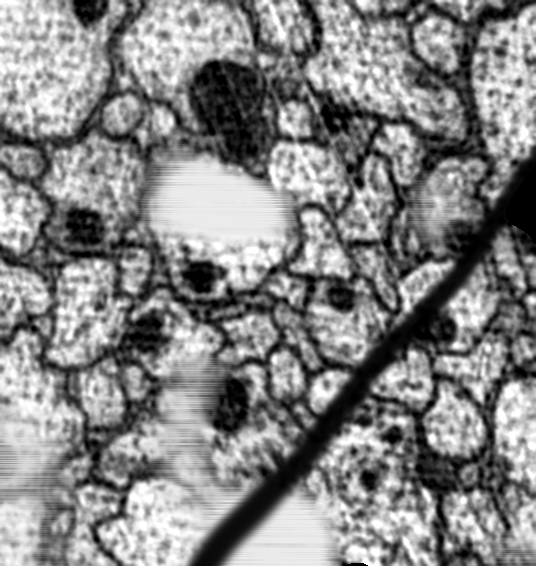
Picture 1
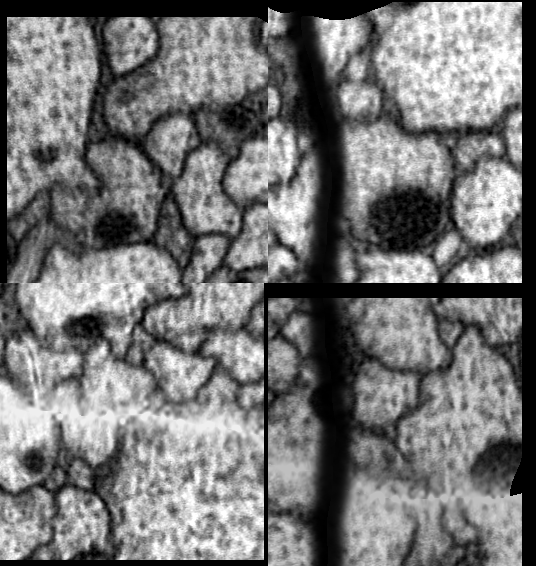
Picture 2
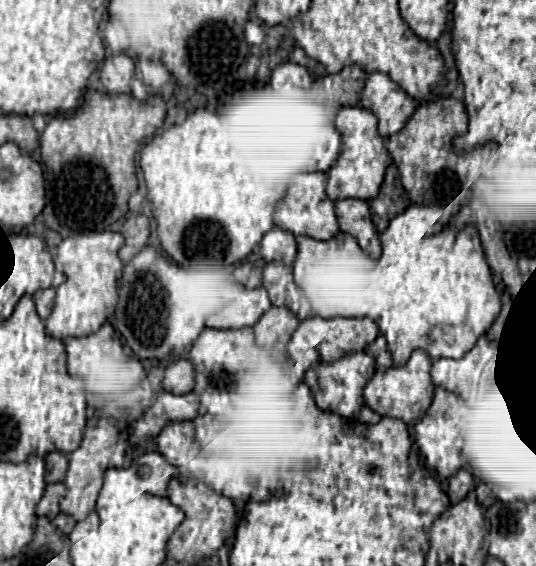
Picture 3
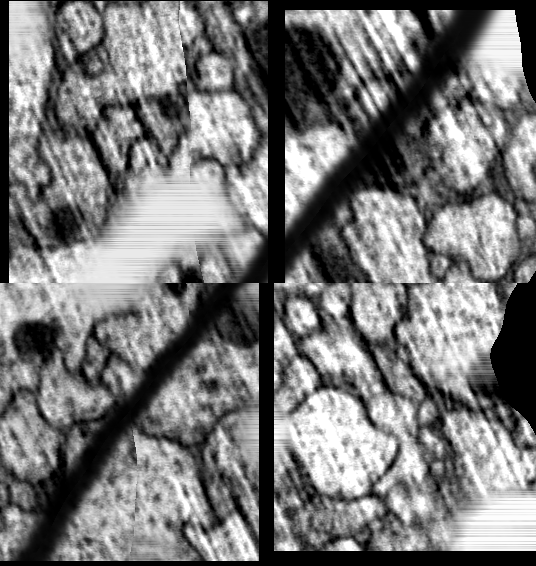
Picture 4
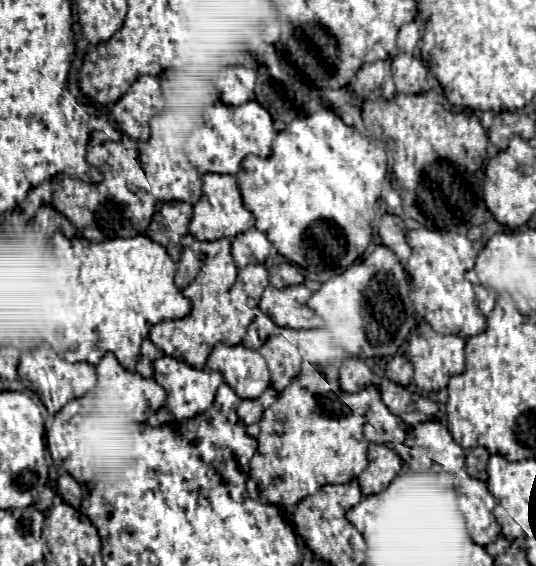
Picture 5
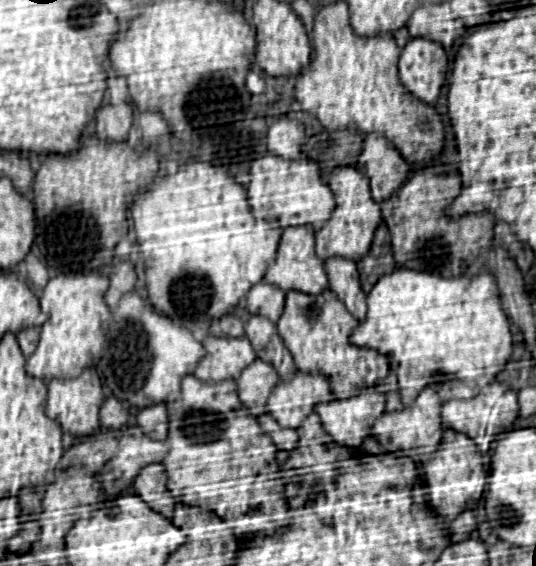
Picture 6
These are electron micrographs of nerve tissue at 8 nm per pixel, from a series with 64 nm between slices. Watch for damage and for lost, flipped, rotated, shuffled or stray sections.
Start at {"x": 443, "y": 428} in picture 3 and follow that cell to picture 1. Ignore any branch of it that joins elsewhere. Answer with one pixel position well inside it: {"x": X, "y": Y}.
{"x": 453, "y": 430}

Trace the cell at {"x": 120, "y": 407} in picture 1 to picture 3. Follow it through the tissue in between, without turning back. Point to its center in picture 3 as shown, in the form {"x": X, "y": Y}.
{"x": 96, "y": 358}

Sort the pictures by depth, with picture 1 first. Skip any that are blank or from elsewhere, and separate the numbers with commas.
1, 4, 2, 6, 5, 3

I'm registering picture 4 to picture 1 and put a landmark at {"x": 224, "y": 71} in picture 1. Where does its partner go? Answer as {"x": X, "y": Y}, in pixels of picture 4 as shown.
{"x": 296, "y": 40}

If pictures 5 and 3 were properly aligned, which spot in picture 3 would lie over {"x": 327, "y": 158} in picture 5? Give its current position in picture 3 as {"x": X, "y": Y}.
{"x": 201, "y": 160}

